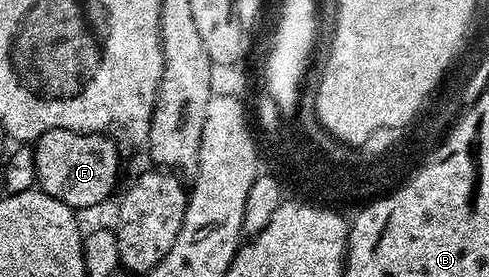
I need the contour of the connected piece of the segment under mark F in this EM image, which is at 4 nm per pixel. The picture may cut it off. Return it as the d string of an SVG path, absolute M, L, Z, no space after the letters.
M64 128L41 133L33 144L38 191L76 210L101 203L119 180L119 148L110 139L110 135L102 132L74 132Z

